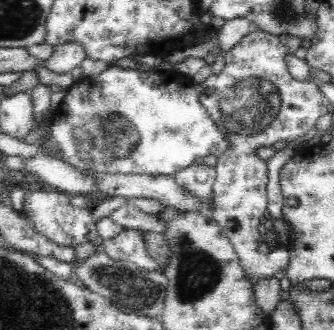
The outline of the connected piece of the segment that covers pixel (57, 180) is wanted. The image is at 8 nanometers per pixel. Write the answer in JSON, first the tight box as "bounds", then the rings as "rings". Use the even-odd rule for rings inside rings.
{"bounds":[25,153,94,195],"rings":[[[39,153],[30,159],[25,159],[28,173],[38,175],[46,188],[64,192],[67,195],[91,193],[94,180],[86,174],[80,174],[76,168],[60,160]]]}

